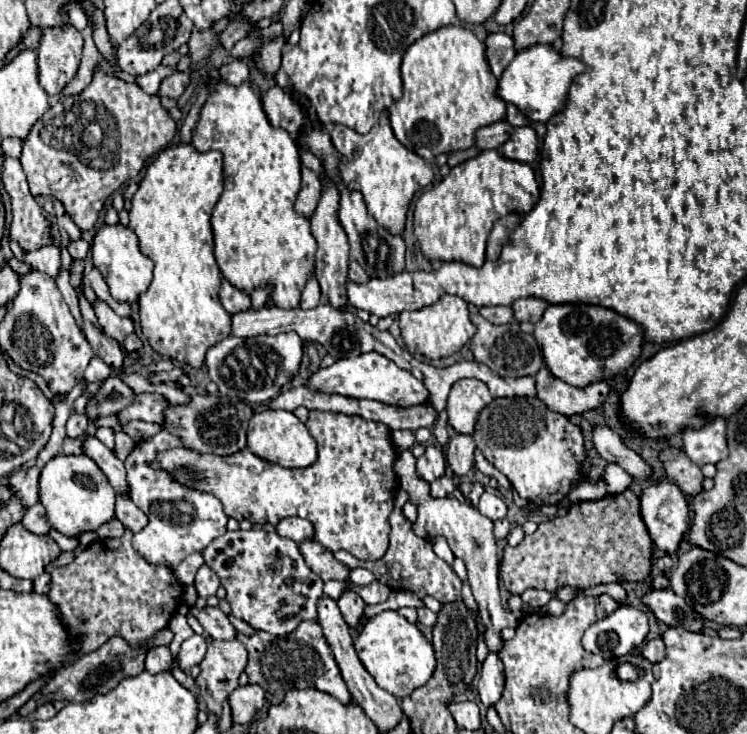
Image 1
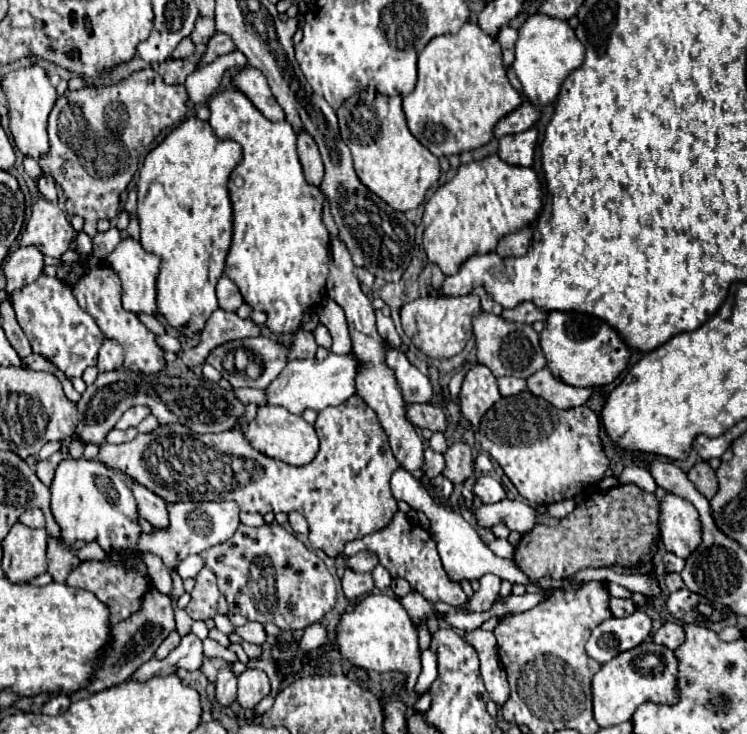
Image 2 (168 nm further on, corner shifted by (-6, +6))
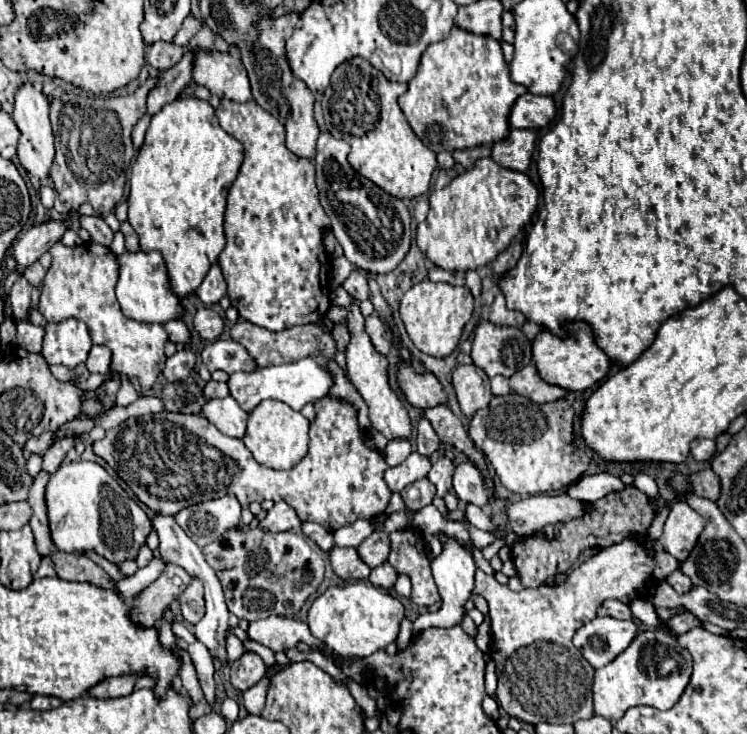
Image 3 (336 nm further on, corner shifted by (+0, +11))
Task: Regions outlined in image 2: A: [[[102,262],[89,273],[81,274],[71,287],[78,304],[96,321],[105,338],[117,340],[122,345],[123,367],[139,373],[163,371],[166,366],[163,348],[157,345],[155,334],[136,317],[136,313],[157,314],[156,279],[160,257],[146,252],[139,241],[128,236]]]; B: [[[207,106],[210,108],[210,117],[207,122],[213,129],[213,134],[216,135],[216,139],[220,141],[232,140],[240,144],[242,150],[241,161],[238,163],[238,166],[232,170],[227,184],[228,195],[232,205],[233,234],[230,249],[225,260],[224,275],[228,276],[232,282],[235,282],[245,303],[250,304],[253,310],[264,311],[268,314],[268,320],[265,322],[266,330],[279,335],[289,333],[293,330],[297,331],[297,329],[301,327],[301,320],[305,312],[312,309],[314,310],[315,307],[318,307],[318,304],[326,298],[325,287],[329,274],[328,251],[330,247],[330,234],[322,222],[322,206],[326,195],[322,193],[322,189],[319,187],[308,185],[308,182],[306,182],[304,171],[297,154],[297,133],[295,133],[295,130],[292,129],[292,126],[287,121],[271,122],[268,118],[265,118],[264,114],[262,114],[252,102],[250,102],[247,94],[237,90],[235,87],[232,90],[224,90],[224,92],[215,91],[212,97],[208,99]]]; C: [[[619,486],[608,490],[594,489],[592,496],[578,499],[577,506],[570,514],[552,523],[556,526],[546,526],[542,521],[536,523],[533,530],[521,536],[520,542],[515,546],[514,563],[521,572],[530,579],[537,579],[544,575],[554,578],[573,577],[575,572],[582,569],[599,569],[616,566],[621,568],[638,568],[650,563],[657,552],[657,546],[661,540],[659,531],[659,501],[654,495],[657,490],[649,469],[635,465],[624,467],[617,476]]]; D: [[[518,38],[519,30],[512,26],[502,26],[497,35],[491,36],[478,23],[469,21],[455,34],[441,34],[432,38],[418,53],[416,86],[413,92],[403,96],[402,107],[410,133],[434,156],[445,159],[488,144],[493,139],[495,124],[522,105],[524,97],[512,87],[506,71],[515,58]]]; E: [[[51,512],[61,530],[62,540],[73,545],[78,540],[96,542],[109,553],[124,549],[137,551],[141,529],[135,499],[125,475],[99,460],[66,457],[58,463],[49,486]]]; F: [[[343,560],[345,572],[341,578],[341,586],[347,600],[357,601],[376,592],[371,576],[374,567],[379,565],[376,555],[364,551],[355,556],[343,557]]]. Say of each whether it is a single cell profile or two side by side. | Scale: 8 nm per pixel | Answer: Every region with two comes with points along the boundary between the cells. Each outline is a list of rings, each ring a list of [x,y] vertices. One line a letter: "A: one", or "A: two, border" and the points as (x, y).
A: two, border (103, 263), (119, 278), (121, 305), (127, 311), (135, 313)
B: one
C: two, border (620, 485), (635, 483), (653, 493)
D: two, border (495, 36), (500, 46), (501, 65), (506, 69)
E: one
F: two, border (345, 569), (349, 568), (353, 571), (370, 573)

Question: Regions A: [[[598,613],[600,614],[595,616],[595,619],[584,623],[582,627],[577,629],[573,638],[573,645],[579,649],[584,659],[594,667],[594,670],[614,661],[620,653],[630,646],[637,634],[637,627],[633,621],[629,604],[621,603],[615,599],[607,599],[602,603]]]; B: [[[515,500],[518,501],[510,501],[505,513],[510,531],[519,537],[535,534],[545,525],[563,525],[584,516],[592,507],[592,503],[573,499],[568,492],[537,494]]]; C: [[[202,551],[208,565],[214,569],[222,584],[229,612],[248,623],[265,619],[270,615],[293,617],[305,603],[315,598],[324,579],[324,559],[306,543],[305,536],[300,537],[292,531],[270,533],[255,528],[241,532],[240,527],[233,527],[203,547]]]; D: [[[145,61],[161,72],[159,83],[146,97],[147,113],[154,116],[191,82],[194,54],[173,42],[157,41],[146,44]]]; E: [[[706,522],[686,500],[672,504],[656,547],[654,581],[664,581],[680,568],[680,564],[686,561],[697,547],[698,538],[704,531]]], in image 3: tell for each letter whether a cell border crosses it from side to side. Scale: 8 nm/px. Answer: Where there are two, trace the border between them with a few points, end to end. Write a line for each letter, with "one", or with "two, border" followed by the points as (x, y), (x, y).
A: two, border (599, 614), (616, 618), (632, 620)
B: one
C: one
D: two, border (187, 50), (172, 66), (161, 72)
E: two, border (658, 546), (662, 546), (680, 563)

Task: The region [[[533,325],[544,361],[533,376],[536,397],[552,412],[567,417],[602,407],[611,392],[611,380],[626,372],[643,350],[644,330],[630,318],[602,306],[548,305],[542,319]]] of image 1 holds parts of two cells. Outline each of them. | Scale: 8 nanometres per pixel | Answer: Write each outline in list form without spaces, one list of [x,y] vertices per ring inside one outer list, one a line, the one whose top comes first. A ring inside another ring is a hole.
[[[589,304],[548,305],[542,319],[533,325],[535,327],[533,336],[542,353],[544,365],[556,378],[560,378],[575,388],[586,388],[588,384],[602,380],[611,382],[616,376],[626,372],[641,356],[643,350],[644,330],[630,318],[602,306]]]
[[[542,365],[533,378],[536,397],[552,412],[567,417],[602,407],[612,386],[611,382],[602,380],[588,384],[586,388],[575,388],[552,375],[546,365]]]

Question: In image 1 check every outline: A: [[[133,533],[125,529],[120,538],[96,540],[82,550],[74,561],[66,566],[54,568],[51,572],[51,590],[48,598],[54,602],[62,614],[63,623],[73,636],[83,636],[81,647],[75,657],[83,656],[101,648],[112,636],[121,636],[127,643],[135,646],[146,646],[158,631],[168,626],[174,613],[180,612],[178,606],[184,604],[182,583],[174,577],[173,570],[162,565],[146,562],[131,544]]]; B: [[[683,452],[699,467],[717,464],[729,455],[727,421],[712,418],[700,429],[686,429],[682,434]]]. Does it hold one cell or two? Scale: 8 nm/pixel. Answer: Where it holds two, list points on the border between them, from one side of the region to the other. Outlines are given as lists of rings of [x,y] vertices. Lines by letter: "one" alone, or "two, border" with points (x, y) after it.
A: one
B: one

